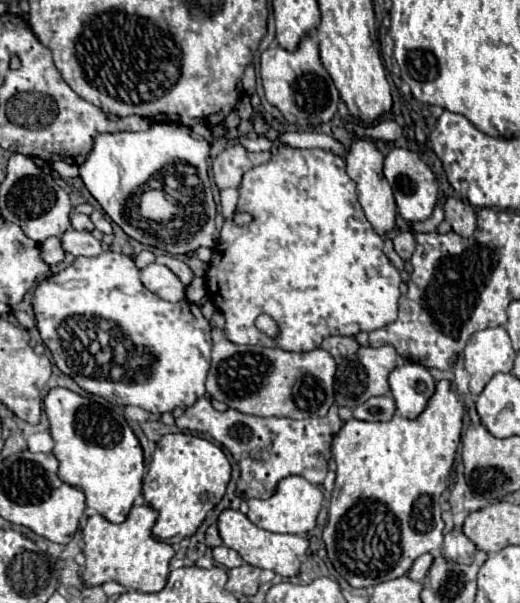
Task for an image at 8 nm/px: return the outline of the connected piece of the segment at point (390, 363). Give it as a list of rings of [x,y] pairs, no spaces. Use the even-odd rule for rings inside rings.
[[[382,345],[382,347],[360,347],[352,357],[346,357],[340,361],[338,371],[336,371],[336,381],[334,381],[334,391],[336,391],[336,403],[338,405],[348,405],[356,407],[364,403],[370,397],[376,395],[386,395],[390,391],[388,387],[388,375],[396,367],[396,349],[392,345]]]

